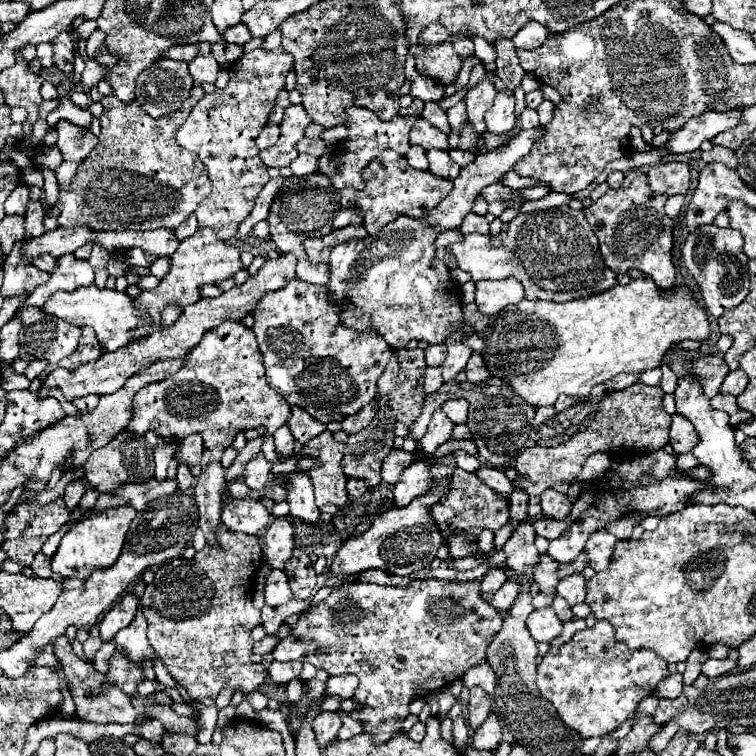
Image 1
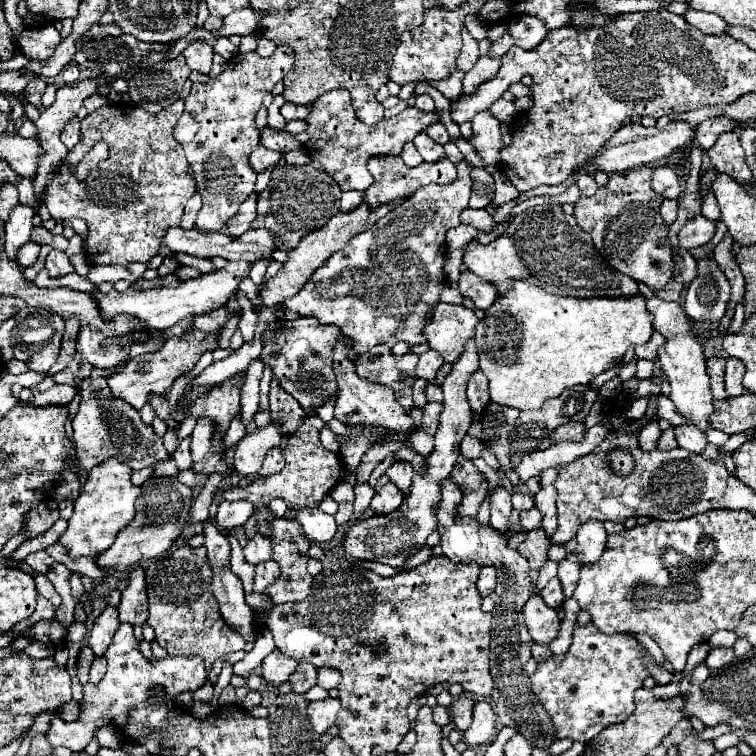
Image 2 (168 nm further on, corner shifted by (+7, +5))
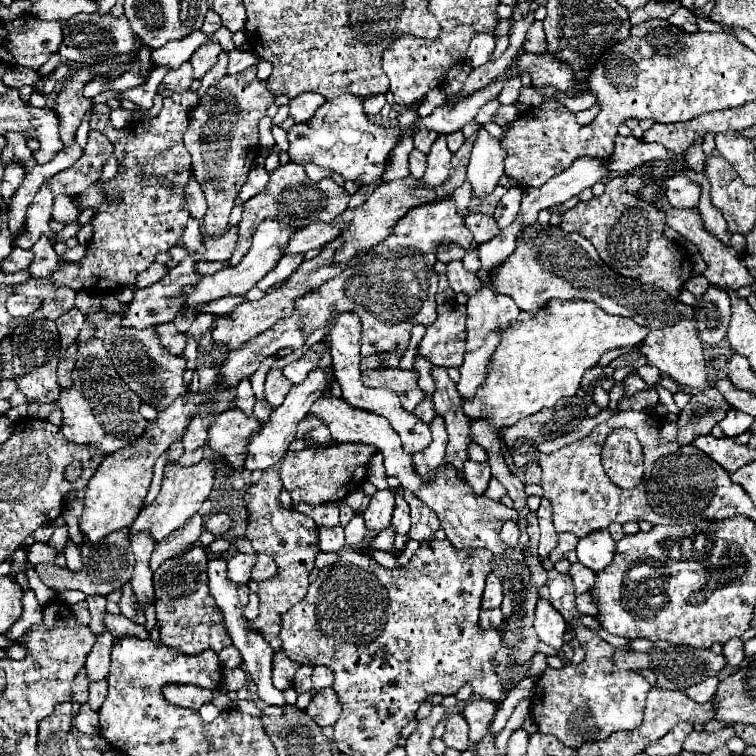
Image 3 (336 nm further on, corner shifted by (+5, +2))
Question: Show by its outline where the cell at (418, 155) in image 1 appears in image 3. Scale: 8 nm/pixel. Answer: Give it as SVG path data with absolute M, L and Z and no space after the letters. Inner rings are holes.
M413 149L411 153L409 153L409 165L411 165L411 175L415 177L415 179L419 179L421 175L423 175L423 171L425 171L425 155L421 153L421 151L417 151L417 149Z

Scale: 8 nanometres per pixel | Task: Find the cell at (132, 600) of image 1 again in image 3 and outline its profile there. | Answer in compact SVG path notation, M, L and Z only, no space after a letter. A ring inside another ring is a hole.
M105 629L101 635L97 635L97 641L95 641L95 645L85 661L89 681L99 681L99 679L107 677L111 645L113 645L113 635L109 629Z

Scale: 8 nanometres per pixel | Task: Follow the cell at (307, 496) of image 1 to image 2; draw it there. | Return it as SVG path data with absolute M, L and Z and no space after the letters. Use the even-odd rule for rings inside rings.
M305 508L305 510L287 510L287 520L297 520L303 526L303 532L313 542L329 542L337 532L335 518L325 514L319 508Z

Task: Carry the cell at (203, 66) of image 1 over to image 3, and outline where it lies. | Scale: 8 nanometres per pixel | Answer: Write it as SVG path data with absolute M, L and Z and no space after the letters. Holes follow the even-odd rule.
M205 43L203 47L199 47L193 57L189 59L191 65L193 65L193 77L195 79L201 79L217 61L217 55L221 53L221 47L219 43Z

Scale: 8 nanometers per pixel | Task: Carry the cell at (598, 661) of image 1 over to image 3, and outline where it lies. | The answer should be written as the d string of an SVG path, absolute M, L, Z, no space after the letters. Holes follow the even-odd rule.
M575 625L575 639L585 649L585 659L561 669L547 667L537 679L531 697L531 715L541 733L559 737L567 747L607 739L615 731L629 731L643 721L649 681L637 671L623 671L613 663L613 647L597 631Z

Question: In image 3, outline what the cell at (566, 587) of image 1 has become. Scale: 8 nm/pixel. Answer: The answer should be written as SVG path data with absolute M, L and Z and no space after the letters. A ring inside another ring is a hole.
M579 561L571 565L571 571L569 571L571 579L573 579L573 585L575 585L575 595L581 595L585 591L591 589L591 583L593 583L593 577L595 573L587 567L583 567Z

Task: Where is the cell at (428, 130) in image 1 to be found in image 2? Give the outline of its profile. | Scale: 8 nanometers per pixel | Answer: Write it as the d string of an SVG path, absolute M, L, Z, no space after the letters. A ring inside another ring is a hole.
M433 124L433 126L429 126L427 130L425 130L425 134L429 134L435 142L439 142L439 144L447 144L449 142L449 134L447 134L447 130L445 130L445 126L443 124Z

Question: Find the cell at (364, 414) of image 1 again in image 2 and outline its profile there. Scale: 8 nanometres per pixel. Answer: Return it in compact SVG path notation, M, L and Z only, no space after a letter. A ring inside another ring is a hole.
M337 340L335 350L333 350L333 372L339 384L339 396L335 402L335 418L347 426L357 426L357 424L377 424L377 426L385 426L391 428L393 432L399 434L413 434L419 426L415 424L415 420L401 408L401 404L395 400L395 394L391 388L385 388L383 384L371 382L371 380L363 380L355 374L353 368L353 360L347 354L347 346L343 340Z

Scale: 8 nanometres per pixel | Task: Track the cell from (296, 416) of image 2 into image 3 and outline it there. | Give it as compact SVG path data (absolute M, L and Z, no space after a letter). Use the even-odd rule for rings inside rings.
M271 369L267 373L267 381L265 381L265 397L273 407L279 407L285 399L285 395L289 393L291 383L283 377L283 373L279 369Z

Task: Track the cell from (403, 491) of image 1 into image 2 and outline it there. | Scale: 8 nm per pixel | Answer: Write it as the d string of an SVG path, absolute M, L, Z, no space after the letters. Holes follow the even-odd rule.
M391 482L385 484L381 490L375 492L373 500L371 500L371 510L373 514L389 514L393 510L397 510L403 502L403 496L401 496L401 490L395 488Z

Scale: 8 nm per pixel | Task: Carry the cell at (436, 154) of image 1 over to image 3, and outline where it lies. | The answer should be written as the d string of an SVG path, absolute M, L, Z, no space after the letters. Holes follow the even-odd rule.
M419 131L419 135L415 135L415 149L419 149L421 153L429 153L431 151L431 147L433 147L433 143L435 143L435 139L437 139L439 135L435 135L433 131Z

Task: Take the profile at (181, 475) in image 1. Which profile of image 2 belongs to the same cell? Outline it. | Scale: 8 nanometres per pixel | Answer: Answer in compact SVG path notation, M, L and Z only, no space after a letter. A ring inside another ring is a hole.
M183 438L179 448L173 452L173 460L179 470L191 468L191 452L189 452L189 438Z

